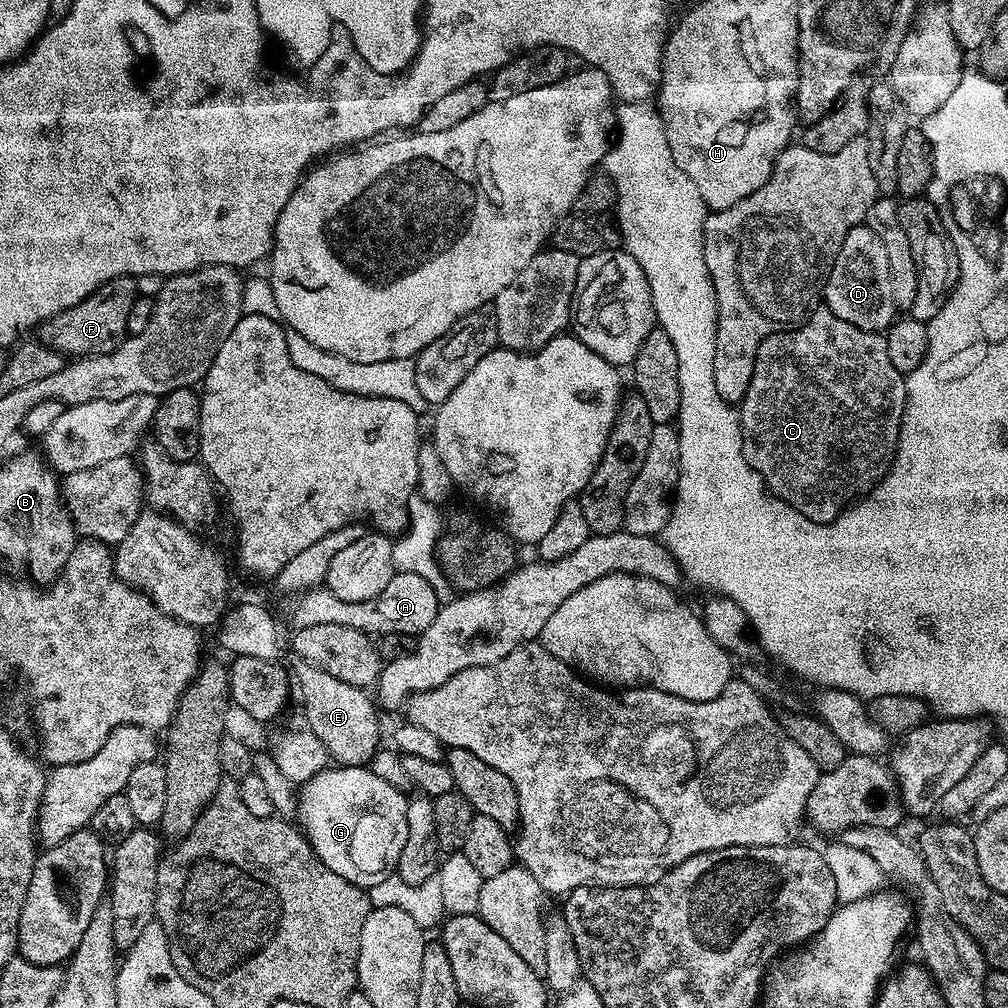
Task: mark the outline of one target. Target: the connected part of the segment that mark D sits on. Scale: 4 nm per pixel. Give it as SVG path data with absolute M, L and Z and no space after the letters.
M859 224L850 230L850 234L846 234L846 242L842 242L842 250L838 250L838 258L828 271L822 300L830 311L838 314L838 318L842 318L842 322L850 322L867 332L883 333L892 327L898 309L890 290L890 262L886 259L882 238L878 238L878 234L874 234L874 230L870 230L867 224Z

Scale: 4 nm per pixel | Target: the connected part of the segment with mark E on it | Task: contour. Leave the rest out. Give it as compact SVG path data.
M300 662L300 663L297 663L297 665L298 666L296 668L296 672L294 668L294 680L295 680L295 683L296 683L296 680L298 683L300 683L300 700L302 703L304 703L305 722L303 723L306 725L306 728L309 731L316 734L318 738L322 740L322 745L324 745L324 747L328 751L329 757L331 757L331 759L335 761L337 765L343 766L345 768L363 768L365 766L371 765L372 758L373 756L376 755L378 749L381 747L381 744L380 744L380 720L378 717L376 717L377 705L374 703L374 700L373 700L374 705L372 705L372 700L370 697L368 697L369 693L365 691L365 689L363 688L355 688L354 686L350 686L346 682L340 681L339 678L333 678L332 675L326 674L322 670L318 670L317 668L315 668L314 666L310 666L309 664Z

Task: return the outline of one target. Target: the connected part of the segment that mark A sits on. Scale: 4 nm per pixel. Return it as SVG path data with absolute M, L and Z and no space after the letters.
M397 572L392 577L390 586L378 594L378 598L366 598L366 602L342 602L342 598L334 598L334 594L326 586L313 588L303 593L300 605L293 614L293 625L296 628L306 626L350 626L354 630L362 630L369 634L401 632L410 638L419 637L420 633L434 622L437 612L442 607L442 600L436 597L433 581L422 578L418 574Z

